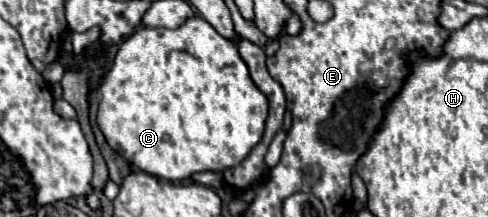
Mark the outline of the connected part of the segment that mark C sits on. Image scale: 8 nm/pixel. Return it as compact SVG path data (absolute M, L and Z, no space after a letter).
M191 16L187 18L179 28L139 28L135 30L121 46L119 46L119 52L109 68L109 72L105 74L105 80L101 82L101 100L99 100L99 110L97 110L97 122L99 122L99 128L101 132L105 134L105 140L107 144L119 152L127 162L135 164L139 170L151 174L151 176L157 176L157 178L163 178L163 180L169 180L169 182L179 182L179 180L185 180L189 176L193 176L195 172L205 172L205 170L211 170L211 172L223 172L225 168L233 168L237 166L249 152L253 146L259 144L261 136L263 136L263 126L265 126L265 118L267 118L267 98L261 94L261 90L253 84L251 76L249 76L249 70L247 70L247 64L243 62L243 58L239 56L239 50L237 46L223 38L205 18L201 16Z

